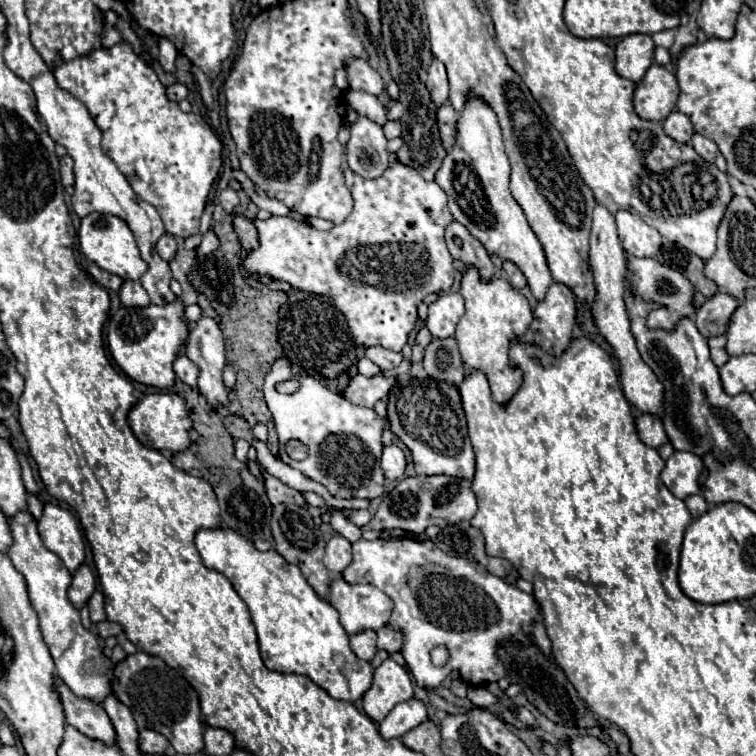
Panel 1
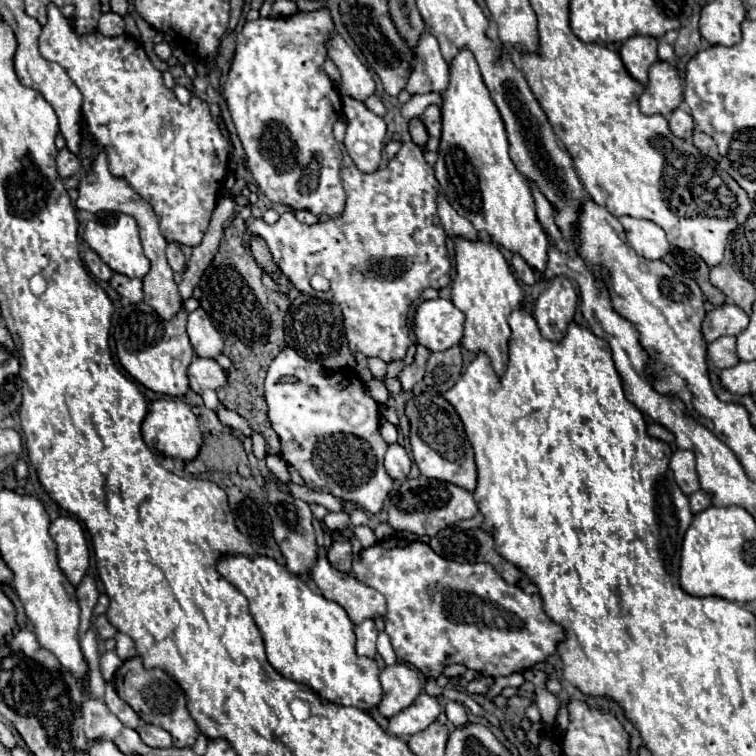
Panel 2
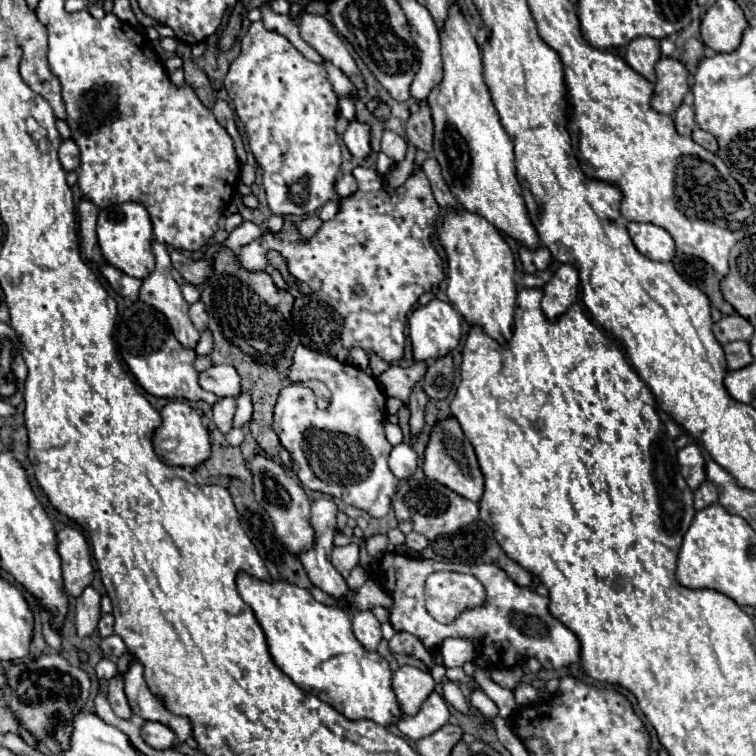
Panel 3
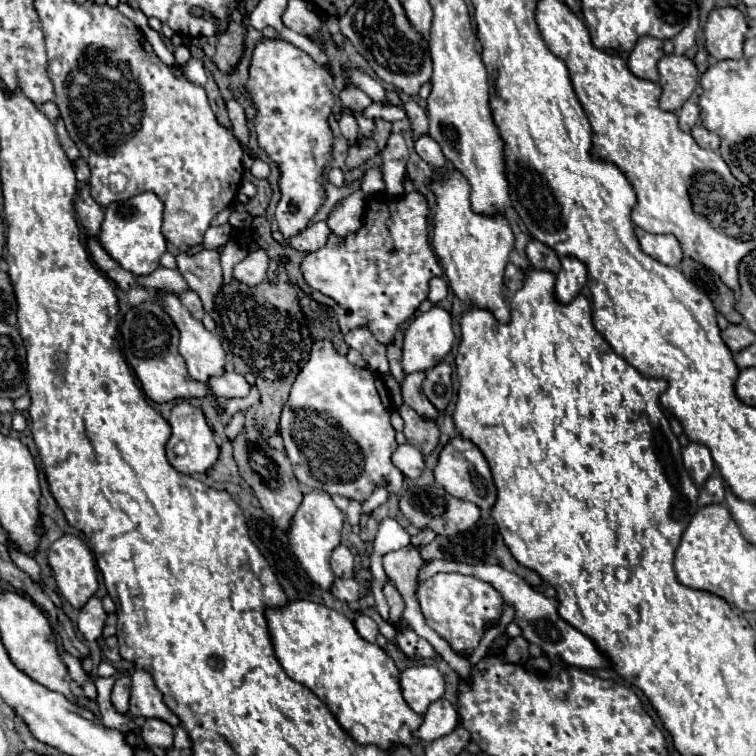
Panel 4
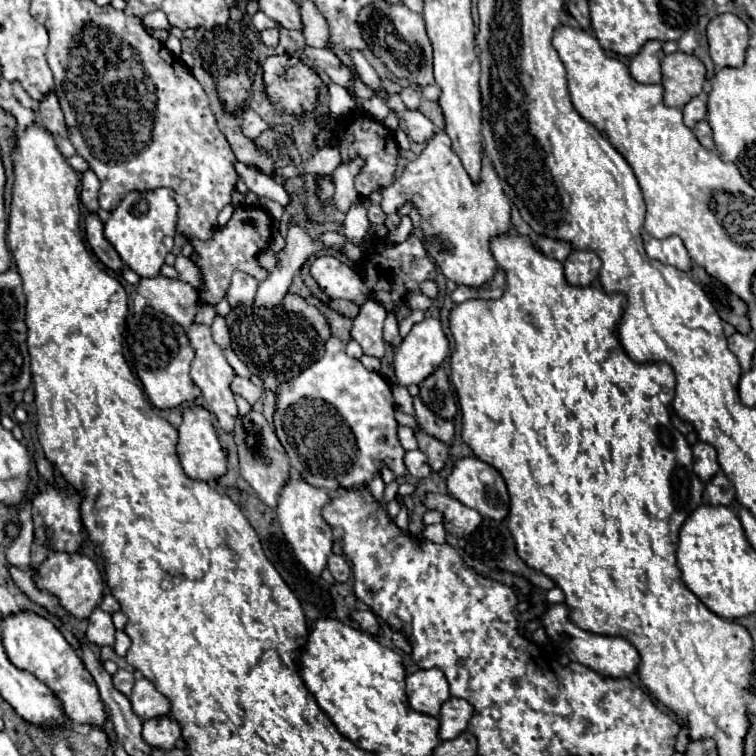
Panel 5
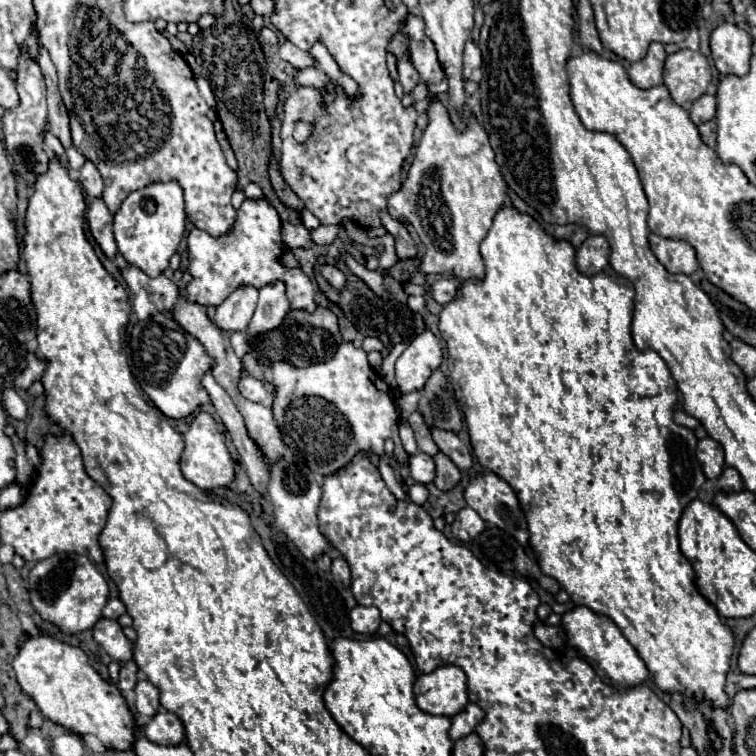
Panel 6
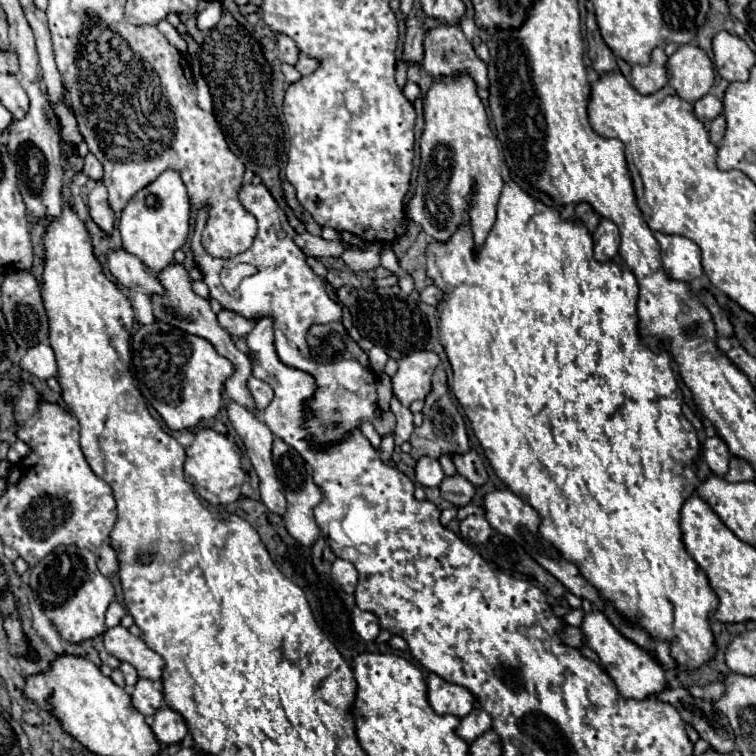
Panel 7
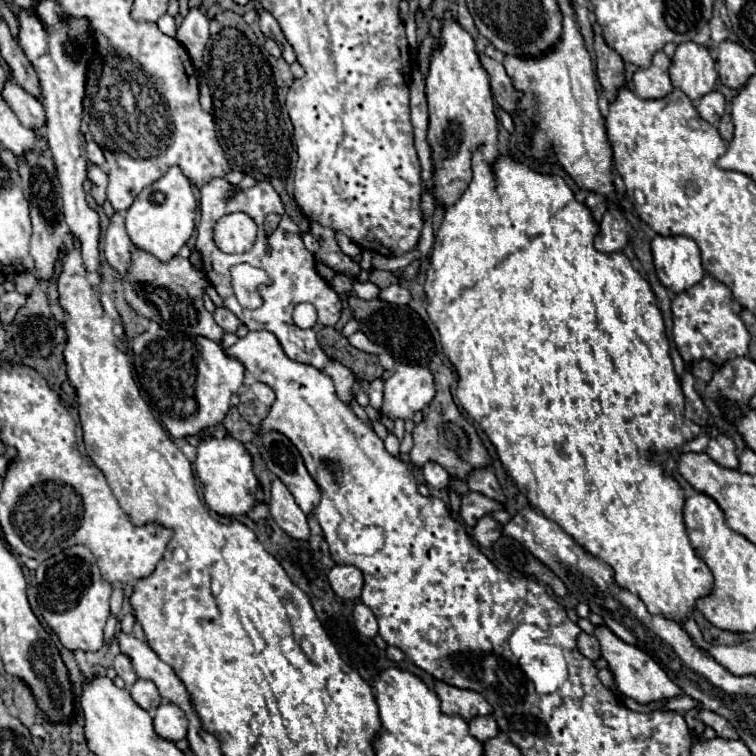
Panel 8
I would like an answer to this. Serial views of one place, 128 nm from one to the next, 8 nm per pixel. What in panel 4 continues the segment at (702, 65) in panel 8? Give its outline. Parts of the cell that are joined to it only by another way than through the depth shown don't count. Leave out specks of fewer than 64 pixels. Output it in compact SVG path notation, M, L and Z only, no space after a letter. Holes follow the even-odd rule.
M670 54L658 62L658 72L662 88L660 108L666 112L678 112L698 84L698 70L690 58Z

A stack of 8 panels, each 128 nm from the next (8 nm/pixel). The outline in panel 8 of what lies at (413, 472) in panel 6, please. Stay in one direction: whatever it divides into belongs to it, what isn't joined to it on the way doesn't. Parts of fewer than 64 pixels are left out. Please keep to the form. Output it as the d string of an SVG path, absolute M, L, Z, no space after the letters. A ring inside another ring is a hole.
M428 462L422 466L422 476L426 480L428 486L432 488L448 488L450 482L450 474L436 462Z

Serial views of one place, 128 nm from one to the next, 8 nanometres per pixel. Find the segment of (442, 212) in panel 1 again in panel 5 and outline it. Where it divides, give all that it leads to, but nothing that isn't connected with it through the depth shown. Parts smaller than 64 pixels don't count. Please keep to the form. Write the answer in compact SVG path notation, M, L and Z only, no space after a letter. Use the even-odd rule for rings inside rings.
M410 234L404 242L388 242L386 238L376 236L370 252L362 258L360 270L350 268L334 256L318 256L310 264L310 274L318 282L320 290L326 292L330 298L346 298L358 306L372 298L382 304L388 314L394 314L398 304L410 292L420 292L420 284L424 280L434 280L438 272L434 262L428 258L422 240L416 234ZM236 270L232 274L232 282L230 282L230 288L228 288L228 302L232 306L252 304L254 296L256 296L256 286L258 286L258 280L254 276Z

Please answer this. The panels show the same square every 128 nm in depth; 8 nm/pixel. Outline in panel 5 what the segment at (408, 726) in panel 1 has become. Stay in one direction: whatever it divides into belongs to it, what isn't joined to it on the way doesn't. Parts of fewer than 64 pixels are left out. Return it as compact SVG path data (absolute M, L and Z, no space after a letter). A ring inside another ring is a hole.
M448 698L438 714L440 740L452 740L456 738L468 724L468 716L472 716L472 706L466 700L460 698Z

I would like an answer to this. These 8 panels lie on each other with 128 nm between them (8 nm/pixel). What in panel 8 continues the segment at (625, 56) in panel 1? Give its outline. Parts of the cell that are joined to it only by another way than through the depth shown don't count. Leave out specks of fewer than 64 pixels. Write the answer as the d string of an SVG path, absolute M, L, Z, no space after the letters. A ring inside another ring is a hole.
M656 52L652 58L652 66L644 70L636 70L634 74L634 92L640 98L660 98L672 92L672 82L668 76L670 58L664 52Z

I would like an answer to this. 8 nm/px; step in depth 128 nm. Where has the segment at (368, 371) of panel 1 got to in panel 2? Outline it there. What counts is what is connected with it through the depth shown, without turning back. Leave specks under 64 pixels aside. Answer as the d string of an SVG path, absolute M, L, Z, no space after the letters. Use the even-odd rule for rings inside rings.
M373 378L366 385L368 393L374 398L378 403L386 403L389 397L389 392L385 387L383 381Z

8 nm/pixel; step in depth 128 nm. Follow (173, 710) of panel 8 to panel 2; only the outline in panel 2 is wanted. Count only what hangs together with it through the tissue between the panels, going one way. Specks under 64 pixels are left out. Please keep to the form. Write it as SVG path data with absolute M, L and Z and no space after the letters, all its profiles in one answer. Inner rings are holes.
M144 724L138 728L138 734L152 748L170 748L172 746L172 736L168 736L168 732L164 732L164 728L160 728L160 726Z

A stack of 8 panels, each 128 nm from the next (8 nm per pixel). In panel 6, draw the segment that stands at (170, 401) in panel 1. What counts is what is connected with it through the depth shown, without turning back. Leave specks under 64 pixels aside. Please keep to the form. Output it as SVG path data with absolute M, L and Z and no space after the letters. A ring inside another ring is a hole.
M198 412L190 422L188 432L184 436L184 450L182 450L182 474L186 480L194 482L202 490L212 490L216 486L228 486L234 480L234 460L224 442L224 434L216 430L216 422L208 412Z

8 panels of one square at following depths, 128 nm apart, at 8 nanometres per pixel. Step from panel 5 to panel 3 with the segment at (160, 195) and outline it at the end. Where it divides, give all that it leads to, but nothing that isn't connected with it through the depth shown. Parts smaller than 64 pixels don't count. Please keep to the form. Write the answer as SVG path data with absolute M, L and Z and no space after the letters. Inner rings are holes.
M124 202L124 204L114 204L110 208L100 210L98 220L96 220L96 236L98 236L98 246L102 250L102 256L106 258L108 264L114 268L122 270L128 276L144 280L152 268L152 222L142 204L136 202Z

